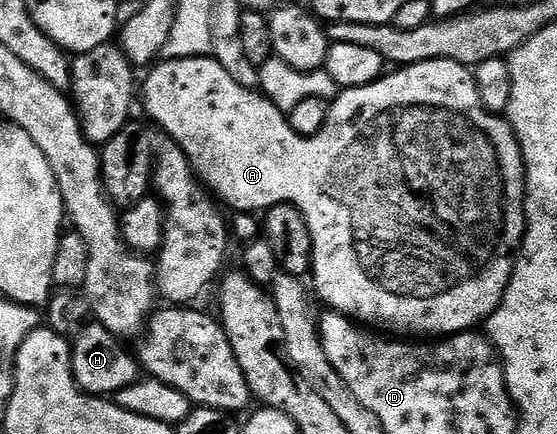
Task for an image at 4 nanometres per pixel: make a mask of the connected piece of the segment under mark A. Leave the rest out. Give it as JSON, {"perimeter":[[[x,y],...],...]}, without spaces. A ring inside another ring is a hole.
{"perimeter":[[[211,55],[161,60],[152,71],[144,81],[144,109],[153,121],[151,124],[157,130],[160,128],[165,133],[163,136],[184,152],[197,178],[225,206],[228,204],[230,210],[237,213],[256,215],[274,208],[275,205],[292,205],[304,216],[306,227],[310,227],[312,240],[310,278],[312,277],[313,283],[316,284],[317,295],[328,304],[325,306],[331,312],[340,313],[357,323],[387,331],[392,335],[455,335],[475,330],[479,321],[480,324],[487,322],[489,315],[500,306],[502,295],[512,278],[514,251],[519,250],[524,239],[524,160],[520,154],[520,144],[516,141],[516,132],[512,130],[511,125],[503,116],[486,111],[478,95],[473,70],[469,66],[453,61],[427,61],[417,65],[405,65],[369,85],[337,92],[328,106],[325,125],[312,137],[303,137],[298,131],[294,131],[287,116],[271,99],[255,89],[242,87],[242,83],[230,76],[226,67],[222,67],[222,63],[218,63]]]}

